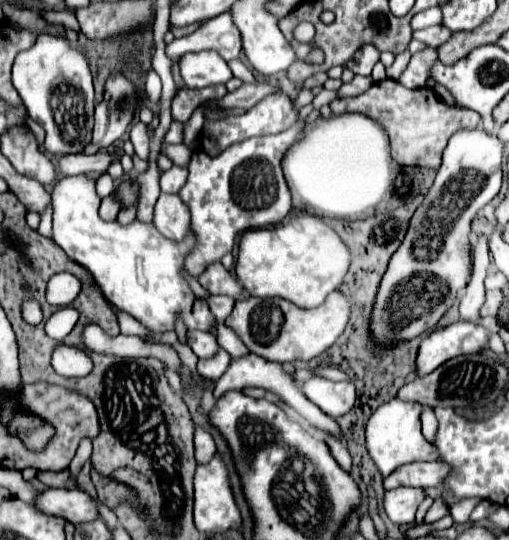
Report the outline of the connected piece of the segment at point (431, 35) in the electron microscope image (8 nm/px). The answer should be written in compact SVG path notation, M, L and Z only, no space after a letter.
M435 26L435 28L427 28L427 30L415 32L415 38L421 40L423 44L427 44L427 46L441 46L451 36L453 36L453 32L449 28L445 28L445 26Z

